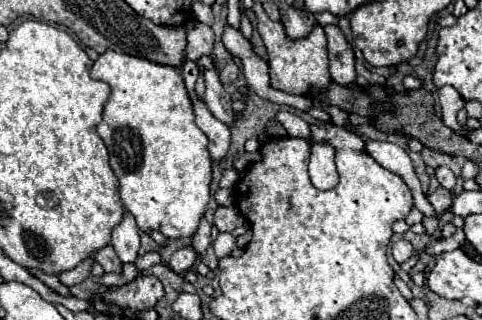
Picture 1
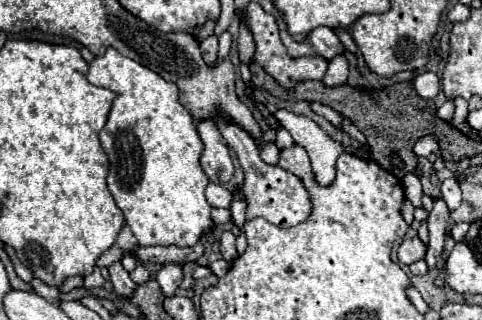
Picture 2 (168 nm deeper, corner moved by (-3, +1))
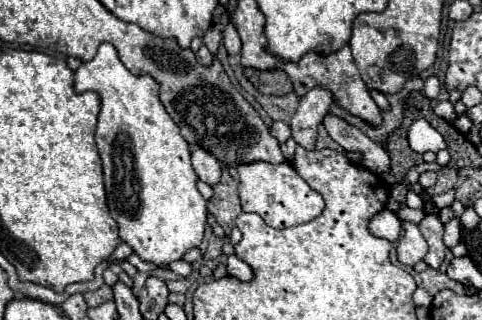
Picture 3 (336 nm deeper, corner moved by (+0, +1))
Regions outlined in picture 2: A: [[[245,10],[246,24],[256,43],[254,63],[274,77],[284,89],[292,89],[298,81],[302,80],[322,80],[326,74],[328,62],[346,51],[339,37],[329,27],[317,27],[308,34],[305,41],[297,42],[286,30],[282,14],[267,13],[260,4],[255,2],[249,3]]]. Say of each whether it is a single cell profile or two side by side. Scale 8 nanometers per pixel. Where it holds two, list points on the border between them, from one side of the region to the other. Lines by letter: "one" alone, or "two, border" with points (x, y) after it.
A: two, border (276, 13), (279, 38), (285, 50), (292, 57), (317, 55), (327, 62)

